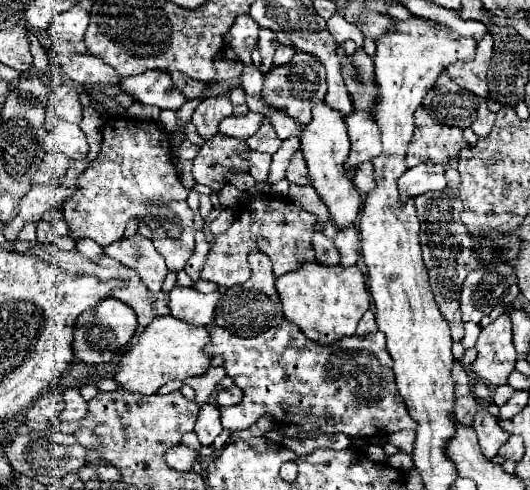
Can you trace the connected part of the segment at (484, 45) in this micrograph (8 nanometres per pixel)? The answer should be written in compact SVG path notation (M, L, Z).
M486 33L486 37L478 43L478 53L476 59L470 63L454 63L448 69L448 75L464 89L468 89L470 93L478 95L478 97L488 97L488 81L486 81L486 73L488 73L488 65L494 53L494 39L490 33Z

